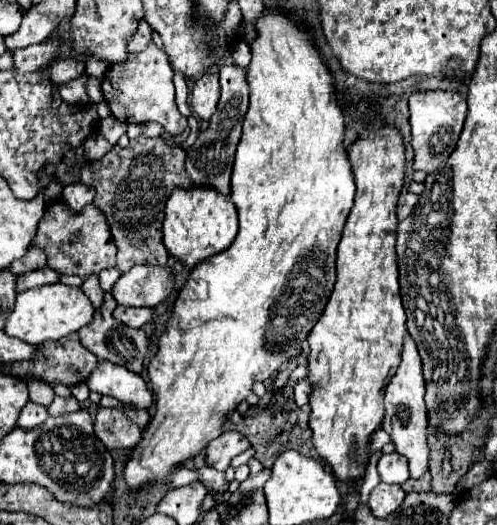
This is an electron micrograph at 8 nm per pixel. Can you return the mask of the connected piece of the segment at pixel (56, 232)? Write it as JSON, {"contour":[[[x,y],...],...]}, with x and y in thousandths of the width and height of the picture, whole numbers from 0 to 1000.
{"contour":[[[115,377],[95,389],[91,411],[82,415],[74,430],[74,446],[66,453],[66,465],[95,484],[95,507],[115,514],[119,522],[139,518],[155,522],[163,530],[175,530],[179,522],[199,522],[211,510],[231,507],[231,465],[227,450],[215,427],[211,408],[195,400],[191,389],[171,392],[163,404],[147,404],[131,392],[127,377]]]}

